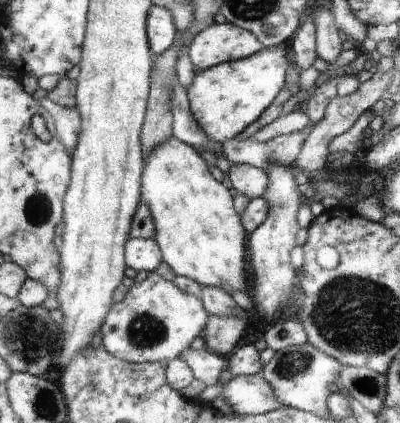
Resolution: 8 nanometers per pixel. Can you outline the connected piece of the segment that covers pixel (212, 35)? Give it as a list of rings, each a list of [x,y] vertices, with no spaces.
[[[213,23],[190,42],[188,56],[196,71],[204,71],[224,62],[248,58],[262,48],[254,34],[229,23]]]

